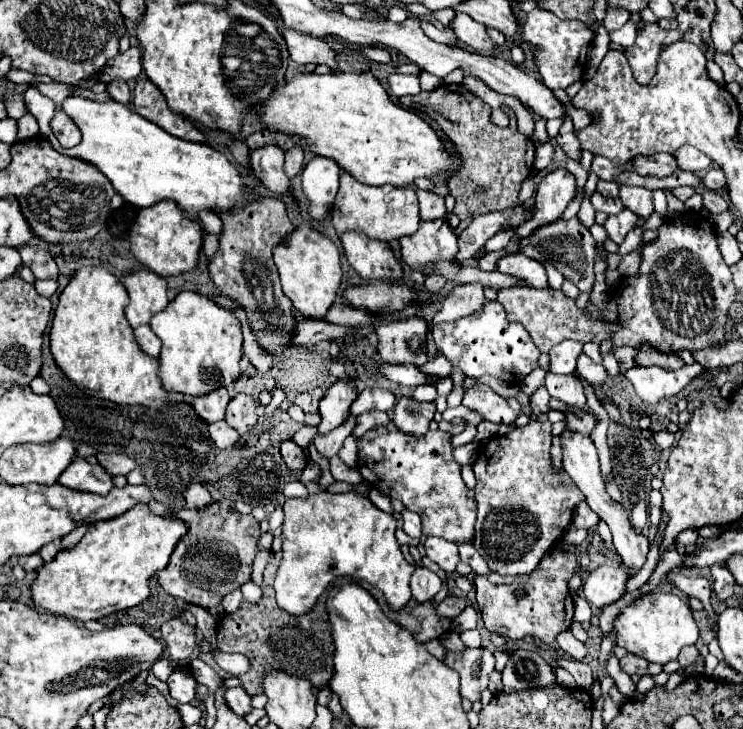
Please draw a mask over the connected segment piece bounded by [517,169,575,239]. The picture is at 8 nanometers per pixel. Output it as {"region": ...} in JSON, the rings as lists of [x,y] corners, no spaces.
{"region":[[[557,169],[553,173],[547,173],[541,179],[533,199],[533,217],[517,227],[517,235],[525,239],[537,231],[537,227],[545,227],[545,223],[557,221],[573,197],[575,177],[569,171]]]}

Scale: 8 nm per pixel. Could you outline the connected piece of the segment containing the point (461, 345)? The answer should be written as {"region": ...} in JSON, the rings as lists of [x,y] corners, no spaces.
{"region":[[[487,301],[483,311],[473,313],[469,317],[451,321],[451,323],[437,323],[431,329],[435,337],[435,345],[443,357],[463,369],[467,377],[479,379],[481,375],[493,375],[507,383],[521,383],[535,367],[539,359],[539,349],[529,339],[529,333],[521,323],[509,323],[505,319],[505,311],[501,303]]]}

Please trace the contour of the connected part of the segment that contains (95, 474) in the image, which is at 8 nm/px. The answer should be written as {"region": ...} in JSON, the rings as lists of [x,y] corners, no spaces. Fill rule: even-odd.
{"region":[[[79,457],[69,463],[69,467],[59,475],[57,483],[75,491],[87,491],[97,495],[107,495],[113,487],[111,475],[101,465],[91,465]]]}

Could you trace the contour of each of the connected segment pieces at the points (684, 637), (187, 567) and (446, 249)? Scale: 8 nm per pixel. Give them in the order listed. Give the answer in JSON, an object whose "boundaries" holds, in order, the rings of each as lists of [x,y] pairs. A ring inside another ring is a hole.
{"boundaries":[[[[661,591],[647,593],[635,599],[629,607],[621,609],[621,613],[617,613],[613,621],[613,631],[617,635],[615,641],[619,647],[625,647],[629,653],[661,665],[677,659],[679,651],[685,645],[695,645],[699,637],[697,625],[693,621],[691,609],[685,603],[685,599],[681,599],[675,593],[661,593]]],[[[221,499],[205,509],[183,509],[175,515],[187,523],[189,531],[177,543],[169,565],[157,573],[159,585],[175,599],[215,607],[225,595],[249,581],[257,539],[261,535],[259,523],[253,515],[239,513],[229,499]]],[[[439,217],[433,221],[421,221],[419,231],[401,237],[401,259],[413,269],[421,269],[425,263],[437,261],[455,261],[457,253],[457,237],[447,225],[447,217]]]]}

